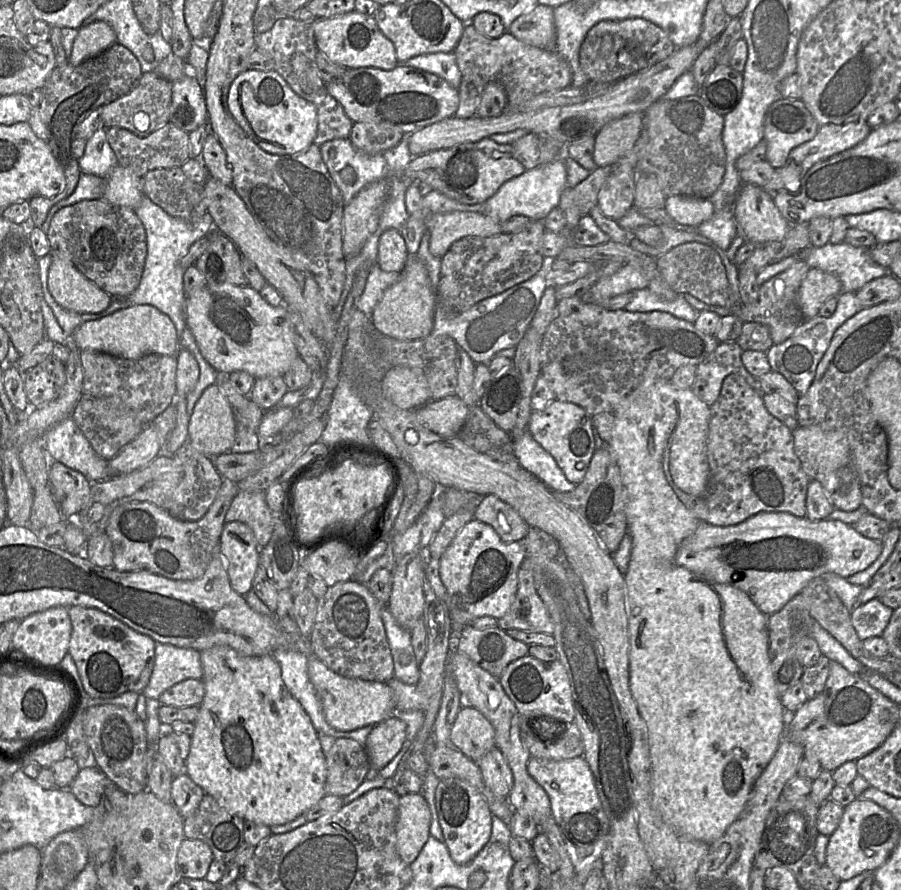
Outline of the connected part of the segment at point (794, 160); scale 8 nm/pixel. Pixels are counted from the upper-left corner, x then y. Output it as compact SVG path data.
M867 122L821 125L813 139L799 145L790 152L786 163L782 167L775 169L772 179L763 187L763 189L770 194L781 189L785 189L790 193L798 193L803 176L813 165L854 147L862 142L871 131L872 128Z

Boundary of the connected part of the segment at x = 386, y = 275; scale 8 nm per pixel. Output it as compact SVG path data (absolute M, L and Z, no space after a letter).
M379 265L370 268L364 292L356 301L356 307L366 316L371 317L373 311L383 296L384 291L400 277L400 272L385 272Z

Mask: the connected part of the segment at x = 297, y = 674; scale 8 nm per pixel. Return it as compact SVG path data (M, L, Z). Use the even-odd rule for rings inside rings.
M277 647L272 655L281 668L281 676L288 691L302 705L318 733L332 736L335 739L351 738L365 745L375 725L364 726L353 731L339 731L327 723L322 703L308 676L306 654L289 647Z

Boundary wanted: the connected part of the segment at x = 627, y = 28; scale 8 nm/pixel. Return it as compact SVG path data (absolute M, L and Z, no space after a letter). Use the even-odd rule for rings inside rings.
M643 18L602 20L592 26L579 50L579 62L589 81L614 83L617 80L644 71L668 58L676 50L667 33ZM610 34L613 46L607 55L600 54L601 37Z

